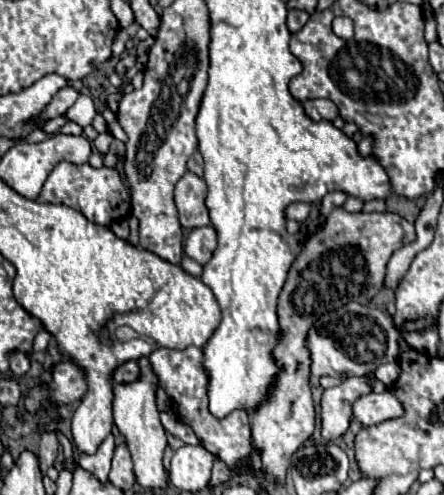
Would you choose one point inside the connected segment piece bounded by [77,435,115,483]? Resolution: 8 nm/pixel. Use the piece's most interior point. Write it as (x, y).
(98, 465)

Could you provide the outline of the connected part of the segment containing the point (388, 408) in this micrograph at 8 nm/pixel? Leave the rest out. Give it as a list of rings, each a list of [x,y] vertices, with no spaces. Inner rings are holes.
[[[389,389],[383,393],[367,393],[353,403],[353,421],[359,421],[365,427],[377,425],[385,419],[401,417],[401,413],[401,403]]]

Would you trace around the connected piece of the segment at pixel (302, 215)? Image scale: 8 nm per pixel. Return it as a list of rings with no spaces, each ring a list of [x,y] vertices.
[[[291,203],[291,205],[285,209],[285,217],[287,217],[287,219],[295,219],[295,221],[301,223],[301,221],[307,219],[309,209],[311,209],[309,203]]]

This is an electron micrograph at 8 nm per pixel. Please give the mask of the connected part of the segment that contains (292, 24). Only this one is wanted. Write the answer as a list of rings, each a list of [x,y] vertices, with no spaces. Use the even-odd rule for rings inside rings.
[[[289,9],[289,13],[287,13],[287,29],[291,33],[297,33],[305,25],[307,19],[309,19],[309,13],[299,11],[299,9]]]

